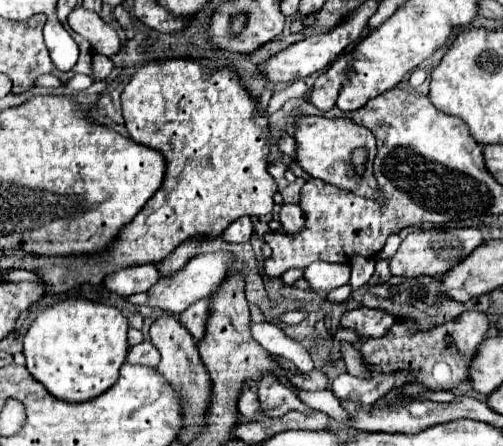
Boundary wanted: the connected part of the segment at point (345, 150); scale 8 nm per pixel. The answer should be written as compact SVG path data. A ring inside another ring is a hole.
M301 117L295 123L295 141L297 141L297 163L317 179L323 179L335 187L347 189L363 197L377 197L377 181L373 174L373 161L377 154L376 140L363 125L355 125L349 117L327 119L327 117ZM355 149L367 151L367 163L363 175L357 173L351 157Z

